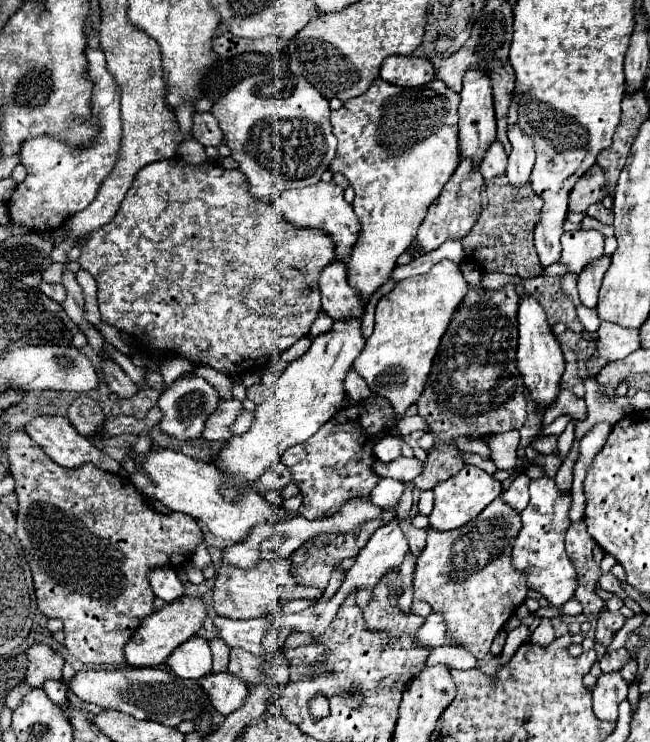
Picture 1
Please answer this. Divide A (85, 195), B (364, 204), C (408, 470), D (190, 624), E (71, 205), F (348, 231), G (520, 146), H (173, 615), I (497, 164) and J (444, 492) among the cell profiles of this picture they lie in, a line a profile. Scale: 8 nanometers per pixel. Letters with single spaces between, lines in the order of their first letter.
A E
B
C
D H
F
G
I
J

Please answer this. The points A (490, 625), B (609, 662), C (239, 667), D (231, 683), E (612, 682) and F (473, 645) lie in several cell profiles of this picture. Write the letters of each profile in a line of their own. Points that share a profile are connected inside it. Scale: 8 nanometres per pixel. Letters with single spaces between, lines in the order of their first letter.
A F
B
C
D
E

